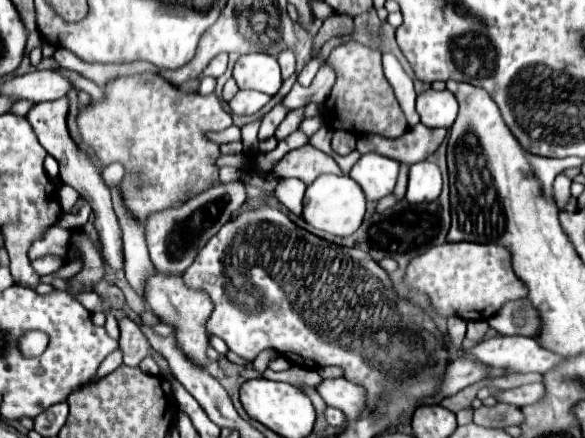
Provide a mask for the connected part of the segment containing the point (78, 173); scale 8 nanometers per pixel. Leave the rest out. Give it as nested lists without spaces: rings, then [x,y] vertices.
[[[56,99],[56,101],[46,101],[40,105],[34,105],[26,119],[32,125],[40,145],[48,151],[48,155],[52,155],[58,165],[60,165],[60,181],[74,187],[82,197],[88,199],[88,203],[92,205],[94,211],[94,227],[98,231],[100,243],[102,243],[102,259],[106,261],[106,265],[112,271],[124,271],[124,253],[122,253],[122,235],[120,235],[120,223],[116,219],[116,213],[112,209],[112,199],[110,199],[110,191],[102,181],[100,171],[96,169],[96,165],[74,145],[74,141],[70,139],[68,127],[66,127],[66,113],[68,113],[68,99]]]

